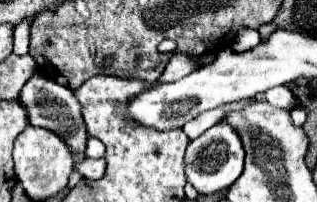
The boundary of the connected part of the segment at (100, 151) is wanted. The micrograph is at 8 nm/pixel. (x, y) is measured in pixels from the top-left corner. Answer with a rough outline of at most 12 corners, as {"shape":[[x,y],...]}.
{"shape":[[96,137],[86,141],[86,157],[105,156],[105,146]]}

